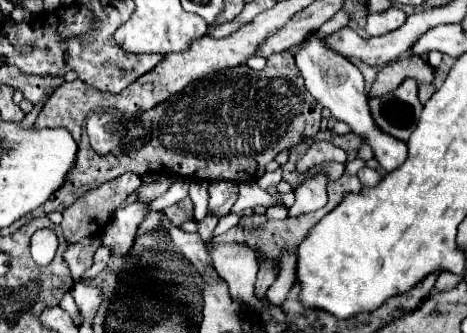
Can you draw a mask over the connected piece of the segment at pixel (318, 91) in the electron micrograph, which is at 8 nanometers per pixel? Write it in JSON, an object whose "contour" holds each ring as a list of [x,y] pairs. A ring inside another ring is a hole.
{"contour":[[[312,31],[304,41],[302,47],[294,53],[294,63],[298,67],[298,71],[304,77],[306,89],[312,93],[312,97],[326,109],[330,109],[332,117],[336,117],[338,121],[344,121],[352,127],[352,131],[364,139],[364,143],[368,143],[374,151],[374,157],[378,159],[378,163],[386,169],[392,171],[396,167],[400,167],[406,161],[406,143],[400,139],[394,139],[392,135],[382,133],[370,117],[370,109],[368,109],[368,97],[364,95],[364,77],[358,71],[358,67],[354,67],[348,59],[344,59],[340,53],[330,51],[328,45],[324,45],[324,37],[318,37],[316,31]]]}

